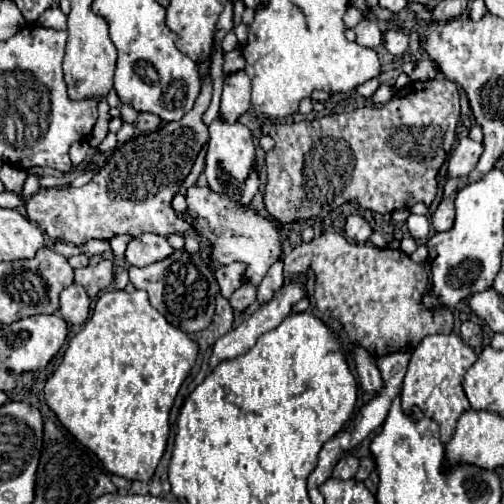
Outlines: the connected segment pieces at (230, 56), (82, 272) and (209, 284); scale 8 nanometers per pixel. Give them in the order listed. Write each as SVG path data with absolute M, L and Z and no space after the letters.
M238 44L234 50L226 53L224 58L223 72L227 75L243 70L245 67L245 58L243 56L243 47Z
M101 260L95 266L87 268L77 268L75 280L81 282L91 298L97 298L103 290L109 288L113 282L113 262L111 260Z
M175 250L171 256L149 266L129 266L129 280L135 288L149 294L151 306L159 310L173 326L185 332L199 332L211 324L215 312L215 294L219 286L211 268L199 254Z

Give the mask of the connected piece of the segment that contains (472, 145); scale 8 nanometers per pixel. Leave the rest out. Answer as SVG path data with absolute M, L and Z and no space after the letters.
M471 138L459 140L457 148L451 152L451 158L449 158L449 176L469 174L475 168L481 156L481 150L483 150L481 142L475 142Z

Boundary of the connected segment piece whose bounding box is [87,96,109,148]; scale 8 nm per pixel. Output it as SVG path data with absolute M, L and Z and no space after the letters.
M101 96L101 102L99 102L99 120L95 124L91 134L88 136L87 141L91 147L97 148L99 144L104 140L109 132L109 104L107 104L107 98Z

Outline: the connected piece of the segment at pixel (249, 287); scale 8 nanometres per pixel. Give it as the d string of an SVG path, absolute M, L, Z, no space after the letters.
M245 282L241 288L237 288L233 292L233 296L229 298L229 302L231 302L231 306L235 310L245 310L245 308L249 308L255 302L255 296L257 296L257 286Z

